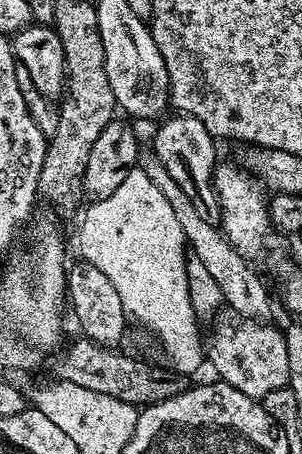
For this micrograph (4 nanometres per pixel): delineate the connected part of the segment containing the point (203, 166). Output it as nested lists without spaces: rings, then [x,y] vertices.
[[[174,115],[175,118],[163,123],[155,134],[153,148],[158,160],[161,162],[169,179],[179,190],[181,190],[193,208],[197,211],[197,216],[207,224],[219,226],[220,204],[216,198],[213,175],[217,165],[217,146],[205,124],[196,117],[187,115]]]

